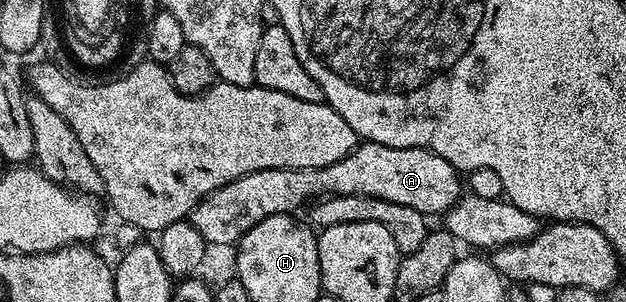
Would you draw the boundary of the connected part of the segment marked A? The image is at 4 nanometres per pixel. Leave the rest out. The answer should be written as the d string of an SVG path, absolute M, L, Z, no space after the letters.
M367 141L361 142L342 161L318 169L262 169L238 177L222 189L210 193L192 210L190 222L213 248L227 243L239 244L240 239L258 221L271 215L299 212L299 207L311 204L325 195L361 195L394 201L394 205L410 205L426 217L443 216L462 194L462 175L438 153L425 147L391 147Z

